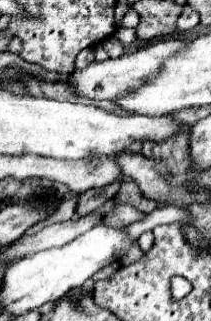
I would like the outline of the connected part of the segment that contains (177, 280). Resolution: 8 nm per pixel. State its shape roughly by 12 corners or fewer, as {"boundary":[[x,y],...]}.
{"boundary":[[185,278],[171,279],[174,300],[184,298],[192,289]]}

